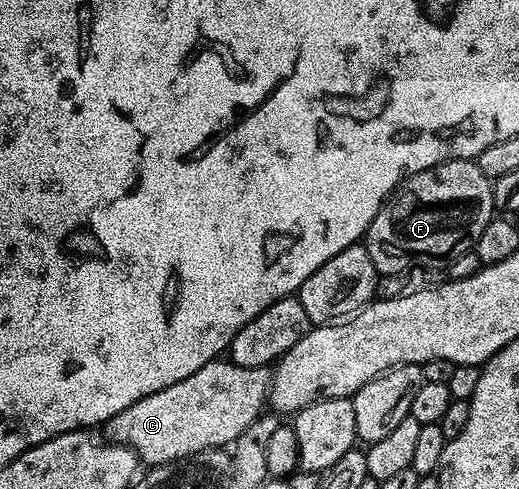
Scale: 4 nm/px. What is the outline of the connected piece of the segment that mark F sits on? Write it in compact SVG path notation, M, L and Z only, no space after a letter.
M470 158L442 162L425 172L404 178L396 186L395 193L384 202L377 216L373 216L365 235L369 260L373 260L376 271L379 274L396 274L418 266L447 268L455 258L474 251L477 236L485 232L485 224L489 224L496 213L491 184L492 179L481 172L478 161Z

